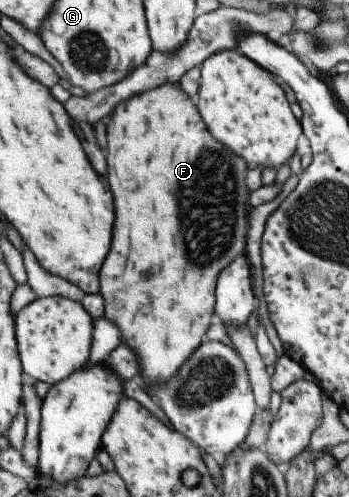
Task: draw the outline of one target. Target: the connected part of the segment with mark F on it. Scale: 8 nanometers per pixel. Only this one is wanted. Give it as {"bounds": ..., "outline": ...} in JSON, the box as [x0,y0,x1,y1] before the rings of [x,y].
{"bounds":[99,83,250,385],"outline":[[[164,83],[152,91],[140,93],[130,97],[124,103],[118,103],[114,107],[114,113],[108,121],[106,127],[106,143],[108,143],[108,155],[106,155],[106,179],[114,197],[114,227],[112,227],[112,243],[108,249],[108,255],[102,263],[100,269],[100,291],[99,294],[103,299],[103,317],[108,321],[112,321],[118,331],[120,331],[120,341],[124,341],[132,353],[138,359],[138,367],[140,367],[140,375],[142,375],[142,383],[144,385],[160,385],[164,381],[168,381],[178,367],[186,361],[186,357],[202,343],[202,337],[210,325],[210,317],[212,317],[212,305],[214,305],[214,281],[216,275],[222,267],[226,267],[238,255],[245,253],[245,239],[247,233],[247,221],[250,206],[248,203],[249,190],[244,187],[244,169],[246,169],[246,161],[240,159],[238,155],[234,155],[224,145],[216,143],[202,119],[198,117],[194,109],[194,105],[189,97],[182,93],[176,85]]]}

